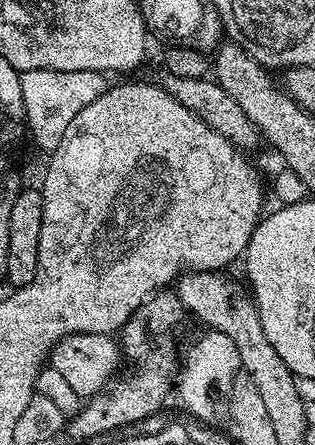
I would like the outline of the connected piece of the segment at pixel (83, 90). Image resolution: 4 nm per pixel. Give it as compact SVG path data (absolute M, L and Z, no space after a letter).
M23 70L20 74L20 92L24 96L25 125L28 134L45 152L52 152L64 140L68 124L76 120L77 114L92 100L104 96L108 88L107 75L101 70L88 72L60 72L59 70Z

